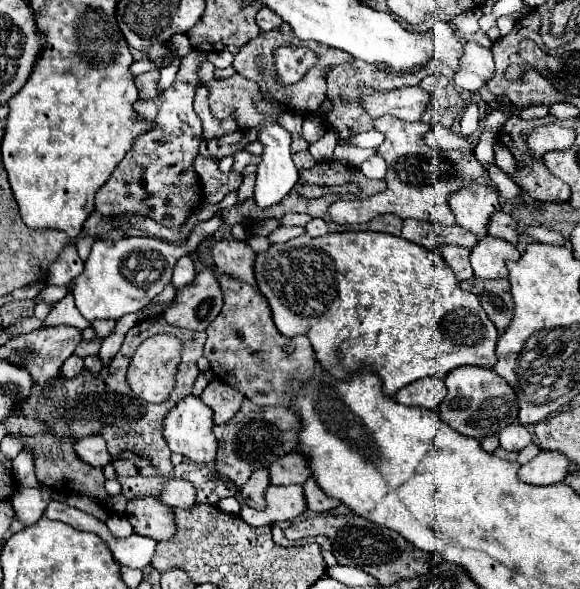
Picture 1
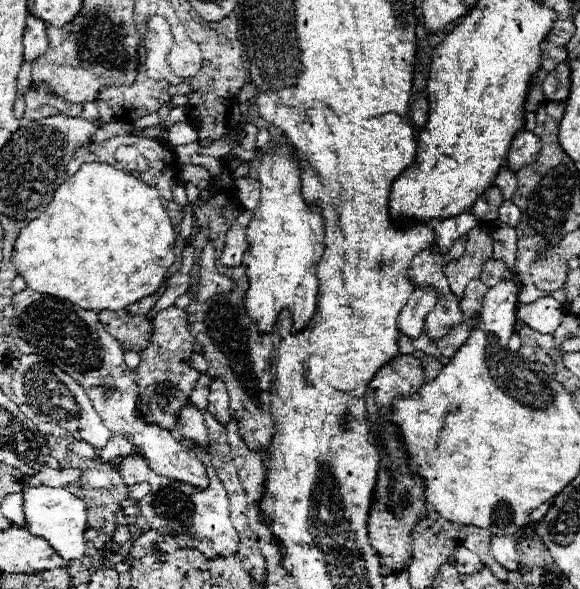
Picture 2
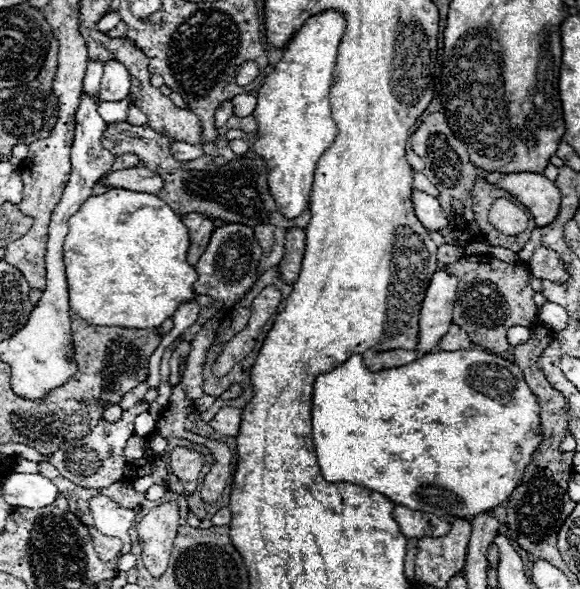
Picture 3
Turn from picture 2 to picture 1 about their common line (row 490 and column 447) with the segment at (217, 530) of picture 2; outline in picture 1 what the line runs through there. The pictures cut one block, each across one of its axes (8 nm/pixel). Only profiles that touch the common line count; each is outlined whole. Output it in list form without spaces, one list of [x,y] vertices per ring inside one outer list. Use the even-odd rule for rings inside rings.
[[[382,116],[374,120],[374,128],[386,134],[386,140],[382,146],[378,146],[378,154],[386,160],[388,172],[386,172],[386,184],[388,188],[382,194],[370,196],[366,200],[338,200],[330,206],[330,216],[336,224],[358,224],[368,222],[378,214],[392,212],[400,216],[402,220],[426,220],[426,222],[438,222],[442,226],[456,224],[456,218],[448,206],[450,194],[454,190],[466,186],[468,182],[476,182],[474,174],[480,174],[480,184],[490,186],[492,190],[498,190],[496,184],[490,180],[488,170],[476,160],[476,156],[464,154],[460,150],[434,150],[424,142],[426,132],[430,130],[430,124],[426,122],[404,122],[394,116]]]

